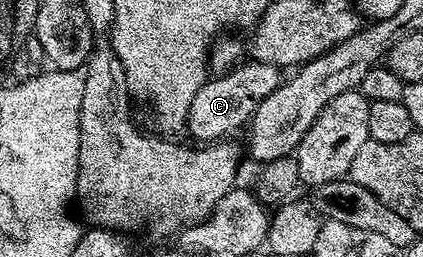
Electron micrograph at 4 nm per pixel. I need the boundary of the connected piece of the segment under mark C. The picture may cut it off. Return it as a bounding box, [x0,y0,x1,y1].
[185,60,283,142]

